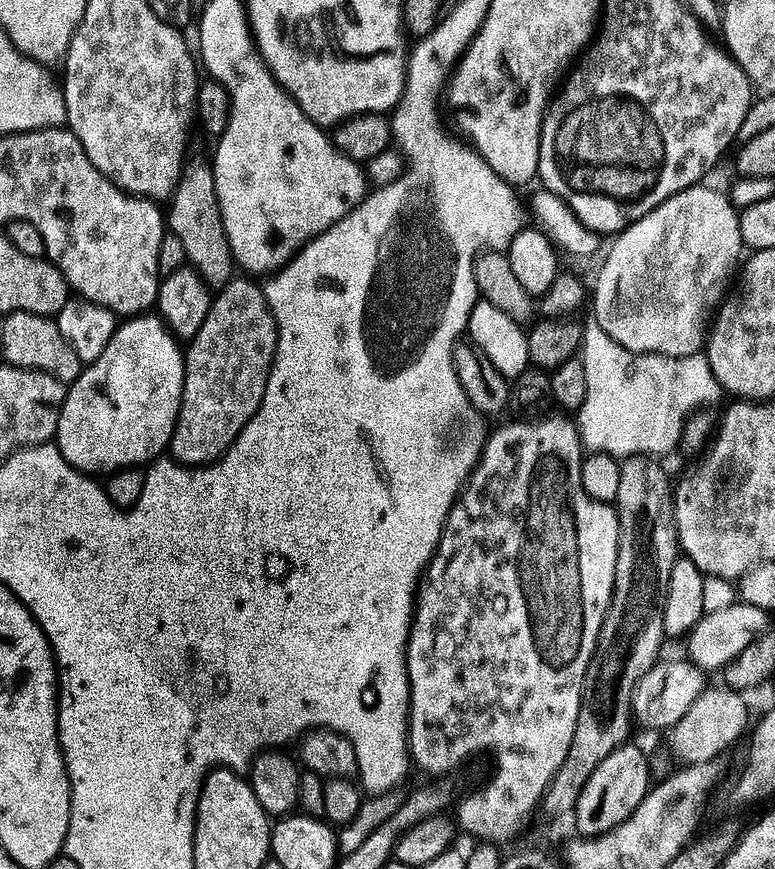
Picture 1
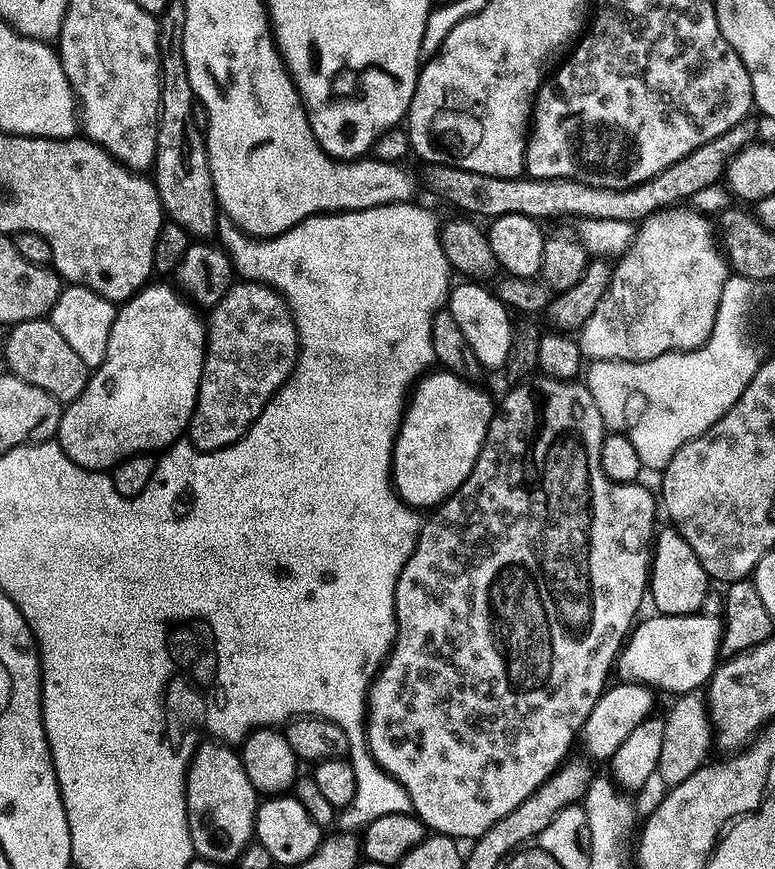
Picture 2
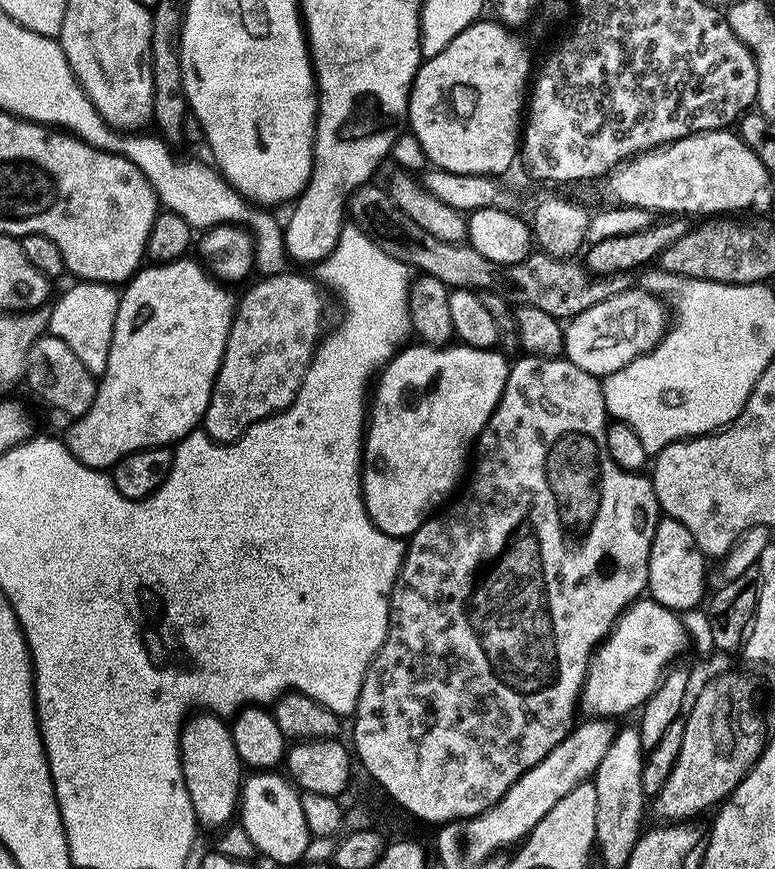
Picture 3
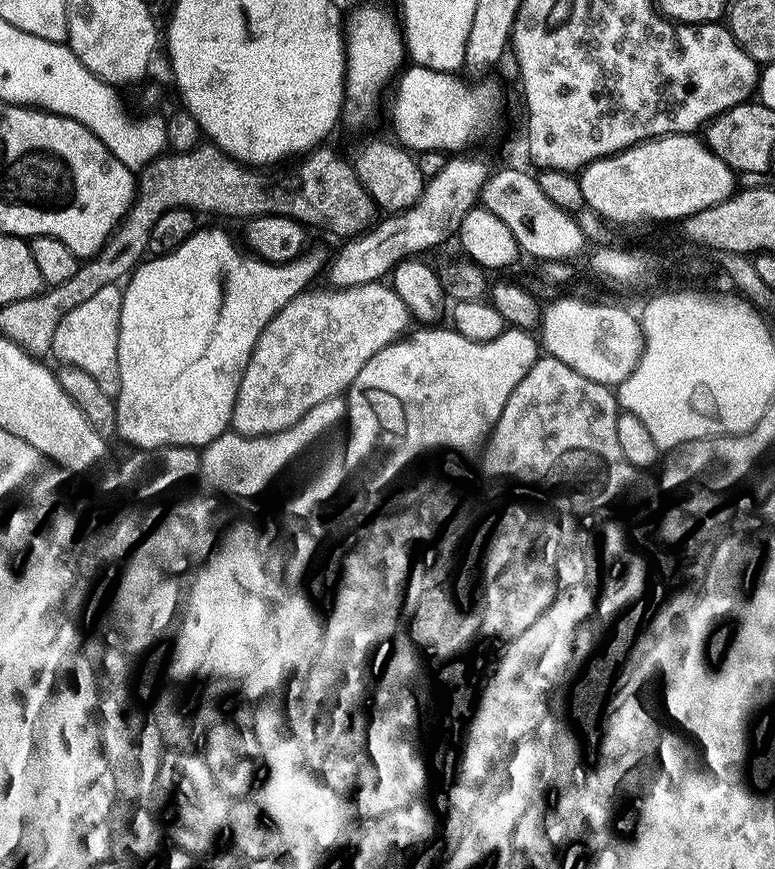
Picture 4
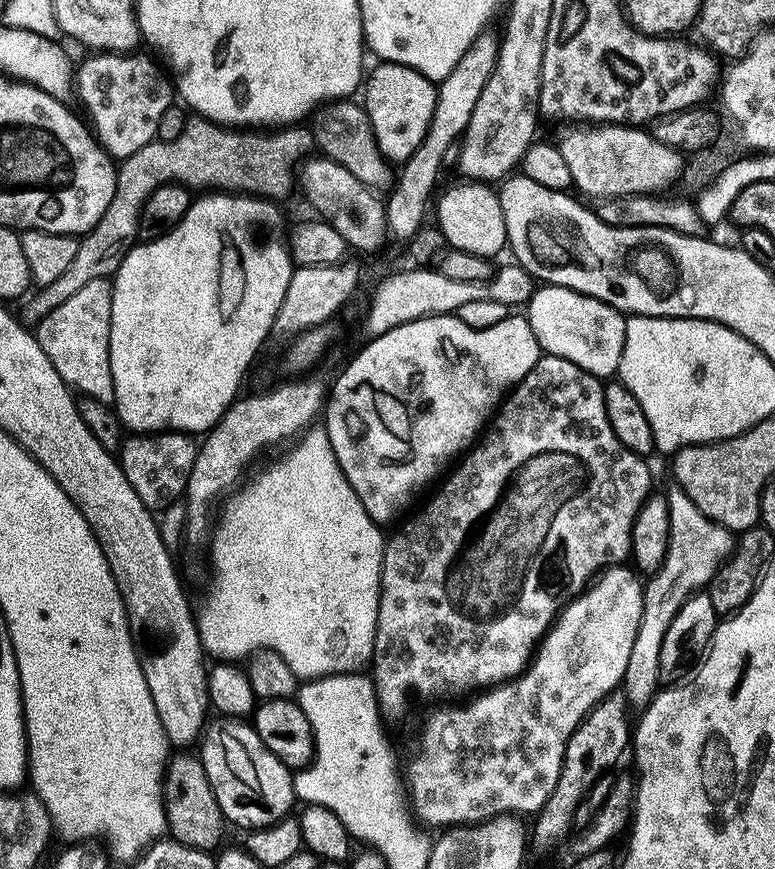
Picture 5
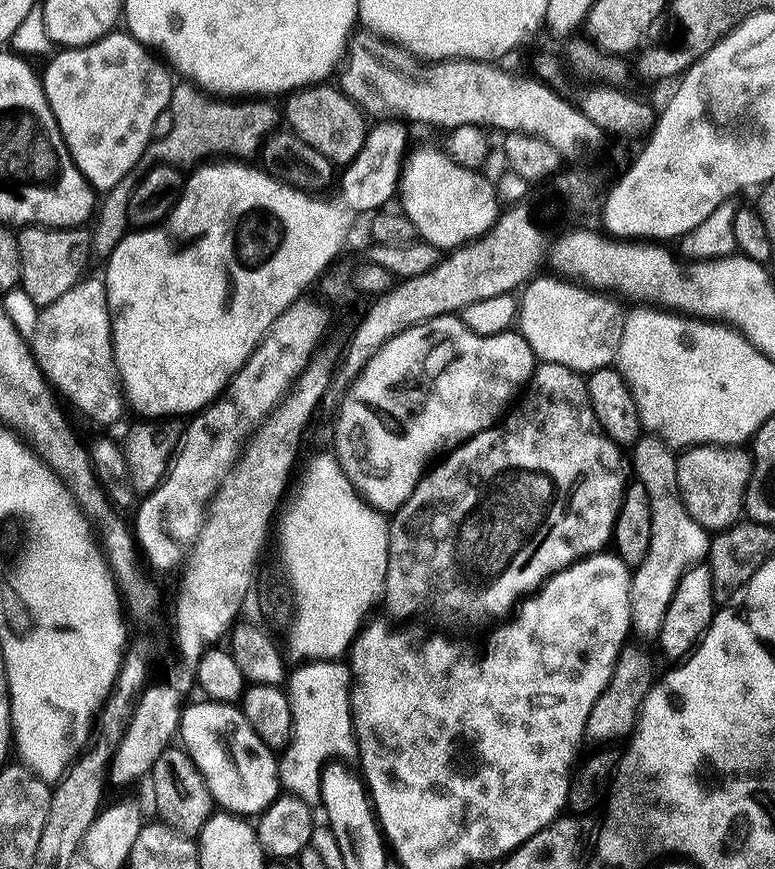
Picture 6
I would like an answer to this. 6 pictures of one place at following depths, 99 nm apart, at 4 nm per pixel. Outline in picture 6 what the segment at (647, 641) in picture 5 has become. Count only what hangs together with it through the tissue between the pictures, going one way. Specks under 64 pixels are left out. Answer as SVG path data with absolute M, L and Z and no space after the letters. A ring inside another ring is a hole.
M648 434L634 445L632 454L630 460L634 465L635 479L646 486L646 494L650 494L650 518L654 518L654 534L650 534L650 554L646 554L646 562L642 562L642 566L632 573L632 630L637 637L640 635L644 640L655 641L662 630L662 622L666 622L666 610L670 610L670 602L674 602L674 594L682 578L697 564L707 561L710 533L698 522L694 522L694 518L686 510L682 490L678 486L678 456L673 448L660 437Z

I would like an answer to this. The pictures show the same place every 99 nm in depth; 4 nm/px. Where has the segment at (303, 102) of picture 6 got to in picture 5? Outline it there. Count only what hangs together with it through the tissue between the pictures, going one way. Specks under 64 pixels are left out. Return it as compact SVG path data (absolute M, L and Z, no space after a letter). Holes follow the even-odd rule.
M339 101L321 109L313 119L313 122L315 121L314 130L312 129L313 141L315 145L317 142L321 149L319 151L325 157L346 168L367 187L381 190L380 188L390 185L390 188L394 182L393 167L377 146L376 135L367 111L361 105L358 107L352 103L354 102Z

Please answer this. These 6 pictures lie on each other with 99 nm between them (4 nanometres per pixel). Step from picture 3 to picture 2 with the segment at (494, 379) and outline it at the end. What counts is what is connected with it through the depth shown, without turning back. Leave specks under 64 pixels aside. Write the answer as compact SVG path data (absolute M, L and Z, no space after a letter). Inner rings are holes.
M447 370L439 371L425 375L411 393L393 450L390 476L394 481L394 492L412 510L432 507L435 509L467 482L477 458L482 454L484 444L488 441L488 427L492 425L494 415L492 400L482 389L467 384L463 375Z

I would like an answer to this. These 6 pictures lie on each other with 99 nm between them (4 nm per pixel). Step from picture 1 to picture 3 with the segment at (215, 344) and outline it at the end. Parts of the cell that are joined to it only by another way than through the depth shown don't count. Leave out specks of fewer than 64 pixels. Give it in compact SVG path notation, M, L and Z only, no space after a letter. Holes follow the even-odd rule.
M291 270L268 274L263 279L261 284L254 285L244 297L239 297L236 320L232 323L224 361L216 379L214 394L210 398L210 406L204 415L203 431L218 444L234 444L254 425L288 410L302 390L302 382L310 370L325 331L325 293L315 279L312 281L304 276L295 276Z

